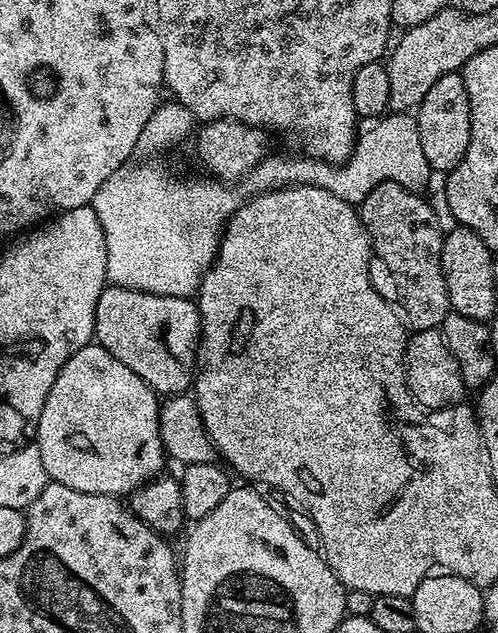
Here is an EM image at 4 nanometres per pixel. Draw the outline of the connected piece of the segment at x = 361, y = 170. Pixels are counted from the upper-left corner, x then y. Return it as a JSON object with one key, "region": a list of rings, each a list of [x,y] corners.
{"region":[[[392,112],[379,117],[375,122],[369,123],[367,127],[368,129],[365,132],[363,129],[357,135],[356,145],[353,146],[352,153],[348,155],[343,164],[331,164],[325,160],[303,154],[295,154],[296,156],[269,154],[265,156],[259,164],[254,165],[248,172],[246,185],[248,184],[249,193],[259,194],[270,192],[273,188],[293,188],[299,184],[309,184],[315,188],[330,190],[330,194],[342,198],[342,202],[358,206],[364,201],[366,194],[370,194],[370,190],[374,190],[374,186],[378,186],[382,182],[398,182],[411,192],[424,190],[433,170],[426,162],[426,154],[422,150],[422,138],[418,138],[418,122],[415,115],[408,112]]]}

